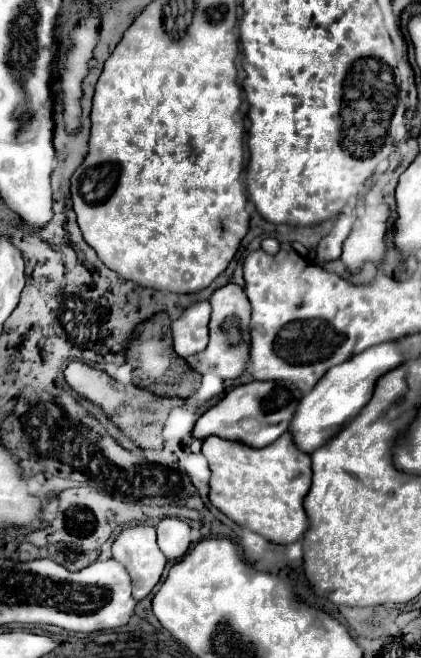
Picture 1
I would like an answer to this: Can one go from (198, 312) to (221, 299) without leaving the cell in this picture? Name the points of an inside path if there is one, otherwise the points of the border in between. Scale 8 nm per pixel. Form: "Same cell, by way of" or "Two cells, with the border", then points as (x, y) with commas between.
Two cells, with the border (187, 360), (191, 355), (201, 353), (201, 351), (204, 351), (207, 348), (210, 339), (209, 323), (210, 316), (212, 313), (212, 305), (209, 301)

